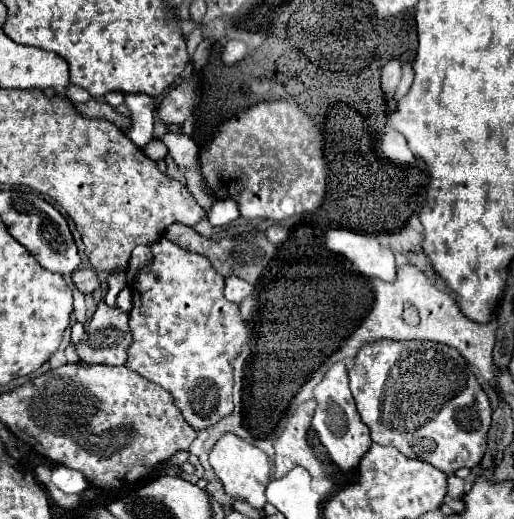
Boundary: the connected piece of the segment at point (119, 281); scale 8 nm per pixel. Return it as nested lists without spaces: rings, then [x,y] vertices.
[[[122,265],[114,271],[110,271],[108,279],[106,279],[106,285],[108,285],[108,291],[106,291],[106,297],[104,301],[110,305],[110,307],[116,307],[116,295],[128,287],[126,283],[126,271],[128,271],[128,265]]]

